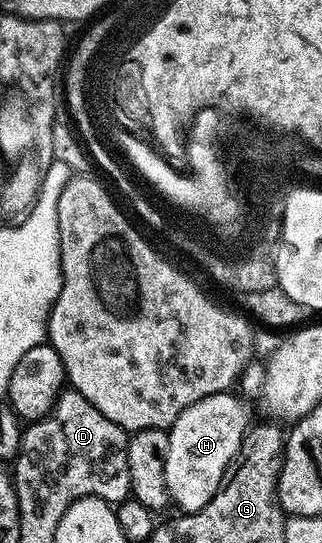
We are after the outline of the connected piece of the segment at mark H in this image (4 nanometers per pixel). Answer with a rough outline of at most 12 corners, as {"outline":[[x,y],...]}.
{"outline":[[235,392],[167,430],[166,485],[197,513],[224,484],[250,428]]}

